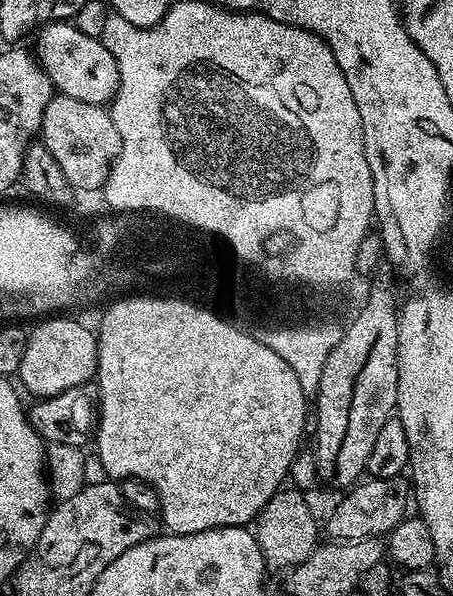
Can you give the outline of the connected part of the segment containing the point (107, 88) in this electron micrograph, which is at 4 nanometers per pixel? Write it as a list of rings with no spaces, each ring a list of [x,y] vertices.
[[[69,21],[46,23],[36,35],[36,57],[60,94],[88,103],[112,104],[119,85],[119,69],[115,57],[100,39],[79,33],[79,29]]]

